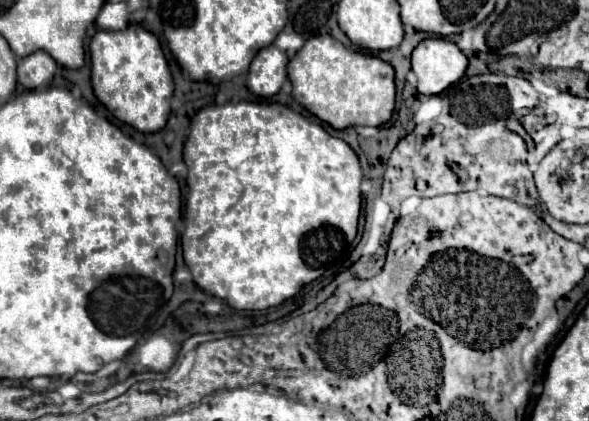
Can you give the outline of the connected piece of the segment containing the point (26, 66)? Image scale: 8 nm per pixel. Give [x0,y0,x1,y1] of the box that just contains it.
[17,50,57,90]

